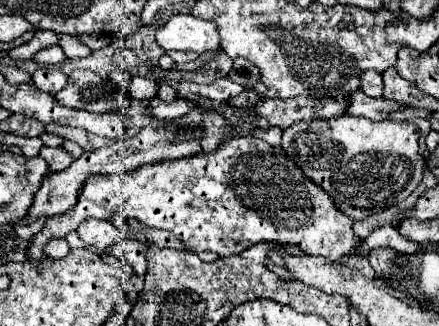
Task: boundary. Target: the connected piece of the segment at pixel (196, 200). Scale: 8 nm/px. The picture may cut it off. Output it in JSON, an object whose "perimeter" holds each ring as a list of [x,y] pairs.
{"perimeter":[[[236,136],[210,154],[166,160],[152,166],[136,168],[126,174],[114,174],[114,176],[96,174],[88,178],[82,192],[78,194],[76,206],[64,214],[48,218],[44,230],[32,238],[30,260],[40,262],[46,258],[42,248],[50,238],[64,238],[68,232],[76,230],[76,226],[80,226],[80,222],[88,218],[112,218],[116,214],[136,220],[146,228],[168,230],[188,250],[196,254],[216,252],[220,256],[232,256],[248,250],[258,242],[280,242],[298,246],[306,254],[324,256],[330,262],[338,262],[340,258],[354,254],[352,250],[356,250],[358,246],[358,238],[354,236],[352,230],[352,218],[340,214],[330,196],[324,190],[320,190],[320,186],[312,184],[312,180],[306,178],[306,174],[284,154],[280,146],[274,148],[254,136]]]}

